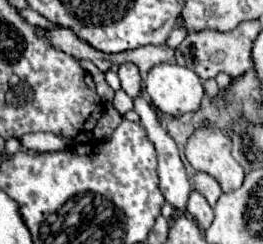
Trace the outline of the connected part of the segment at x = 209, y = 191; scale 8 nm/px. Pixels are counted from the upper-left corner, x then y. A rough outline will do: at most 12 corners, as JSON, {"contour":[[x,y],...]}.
{"contour":[[204,172],[192,176],[194,190],[214,206],[222,194],[220,184]]}

